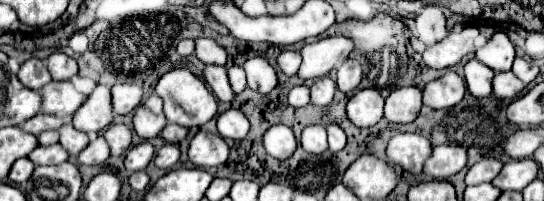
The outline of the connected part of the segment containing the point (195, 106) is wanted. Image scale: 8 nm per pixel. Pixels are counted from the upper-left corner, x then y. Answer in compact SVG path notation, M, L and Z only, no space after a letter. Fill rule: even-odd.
M188 68L166 72L156 86L156 94L164 100L168 122L176 122L186 128L210 122L218 110L214 94Z

